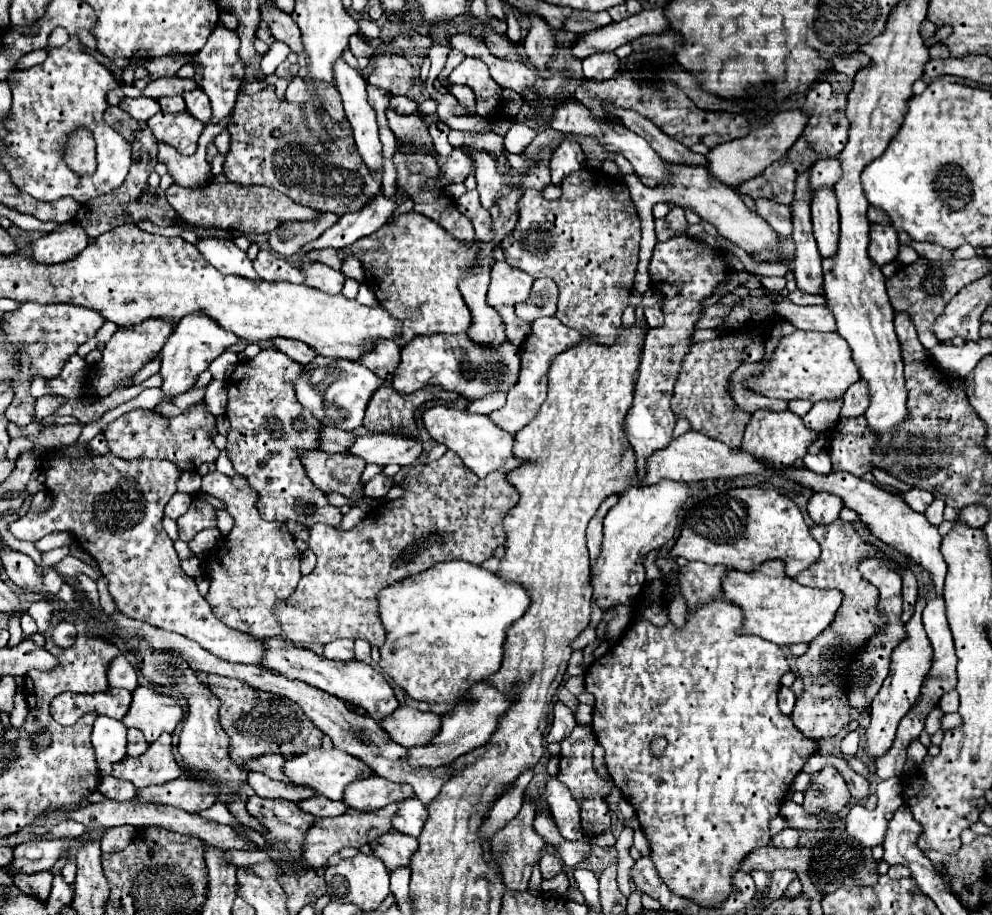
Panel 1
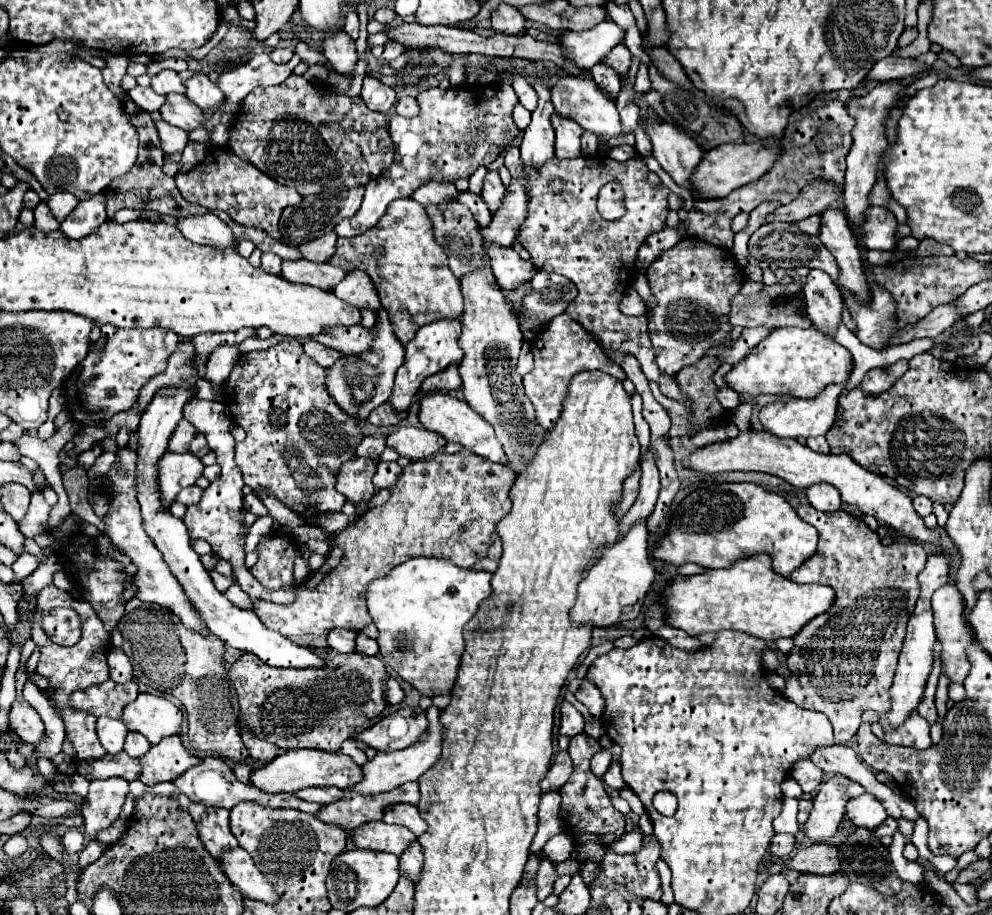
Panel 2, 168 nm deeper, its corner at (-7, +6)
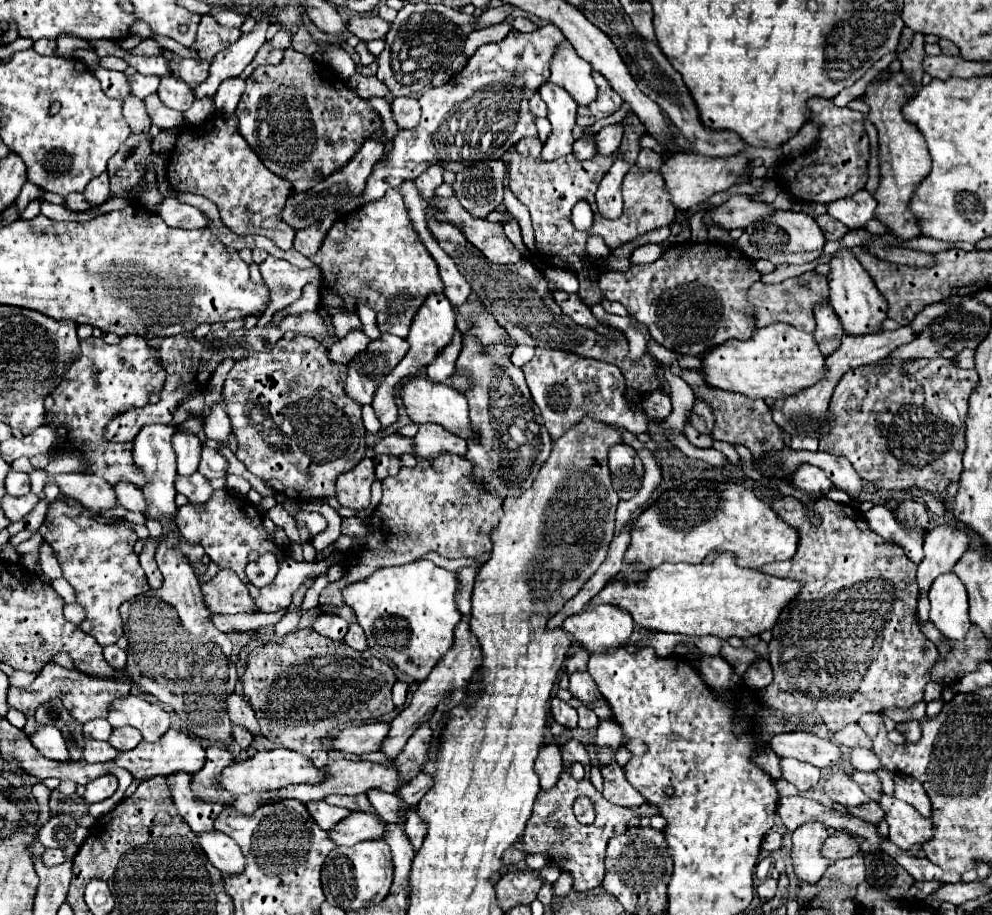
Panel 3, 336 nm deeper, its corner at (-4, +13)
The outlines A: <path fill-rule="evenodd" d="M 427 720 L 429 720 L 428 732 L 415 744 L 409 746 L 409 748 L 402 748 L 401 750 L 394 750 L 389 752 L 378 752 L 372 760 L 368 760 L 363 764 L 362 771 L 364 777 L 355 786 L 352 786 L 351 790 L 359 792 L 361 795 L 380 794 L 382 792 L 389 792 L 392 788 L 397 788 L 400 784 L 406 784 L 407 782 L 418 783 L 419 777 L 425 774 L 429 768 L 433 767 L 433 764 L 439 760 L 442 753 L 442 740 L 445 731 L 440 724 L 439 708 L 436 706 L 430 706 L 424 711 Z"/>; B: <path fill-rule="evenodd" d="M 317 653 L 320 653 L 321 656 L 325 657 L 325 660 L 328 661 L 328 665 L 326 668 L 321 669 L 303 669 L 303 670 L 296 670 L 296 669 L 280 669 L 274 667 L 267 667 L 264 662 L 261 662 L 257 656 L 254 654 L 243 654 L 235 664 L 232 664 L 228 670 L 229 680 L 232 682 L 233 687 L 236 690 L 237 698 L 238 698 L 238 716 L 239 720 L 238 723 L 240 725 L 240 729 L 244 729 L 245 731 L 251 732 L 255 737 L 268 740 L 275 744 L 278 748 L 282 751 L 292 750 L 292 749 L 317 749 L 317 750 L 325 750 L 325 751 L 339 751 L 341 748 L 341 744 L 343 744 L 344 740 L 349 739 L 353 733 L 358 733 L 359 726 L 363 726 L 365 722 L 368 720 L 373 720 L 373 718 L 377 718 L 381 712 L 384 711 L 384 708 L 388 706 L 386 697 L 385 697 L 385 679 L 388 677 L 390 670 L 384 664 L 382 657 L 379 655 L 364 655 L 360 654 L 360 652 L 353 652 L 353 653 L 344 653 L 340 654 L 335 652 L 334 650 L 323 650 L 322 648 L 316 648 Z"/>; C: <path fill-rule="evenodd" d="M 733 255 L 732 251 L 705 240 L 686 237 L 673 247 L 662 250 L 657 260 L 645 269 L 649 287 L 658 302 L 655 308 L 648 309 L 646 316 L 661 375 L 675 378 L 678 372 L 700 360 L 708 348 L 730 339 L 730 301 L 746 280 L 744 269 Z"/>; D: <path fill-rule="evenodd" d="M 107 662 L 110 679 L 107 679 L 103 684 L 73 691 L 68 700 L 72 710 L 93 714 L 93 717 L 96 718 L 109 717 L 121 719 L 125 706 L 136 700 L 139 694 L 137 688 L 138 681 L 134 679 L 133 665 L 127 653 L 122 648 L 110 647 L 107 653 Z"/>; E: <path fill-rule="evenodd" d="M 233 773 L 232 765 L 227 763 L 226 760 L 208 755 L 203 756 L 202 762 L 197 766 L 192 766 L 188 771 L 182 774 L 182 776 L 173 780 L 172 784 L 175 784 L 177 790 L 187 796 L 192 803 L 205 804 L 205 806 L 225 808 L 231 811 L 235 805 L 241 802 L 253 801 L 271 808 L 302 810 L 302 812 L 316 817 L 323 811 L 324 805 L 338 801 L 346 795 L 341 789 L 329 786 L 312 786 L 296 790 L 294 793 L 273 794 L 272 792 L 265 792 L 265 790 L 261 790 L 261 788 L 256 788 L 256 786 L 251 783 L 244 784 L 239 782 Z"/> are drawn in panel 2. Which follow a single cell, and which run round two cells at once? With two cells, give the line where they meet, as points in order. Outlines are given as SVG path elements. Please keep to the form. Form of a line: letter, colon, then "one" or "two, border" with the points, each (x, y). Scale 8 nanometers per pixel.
A: one
B: one
C: one
D: two, border (109, 679), (117, 683), (125, 683), (134, 679)
E: two, border (294, 793), (307, 801), (316, 801), (324, 804)

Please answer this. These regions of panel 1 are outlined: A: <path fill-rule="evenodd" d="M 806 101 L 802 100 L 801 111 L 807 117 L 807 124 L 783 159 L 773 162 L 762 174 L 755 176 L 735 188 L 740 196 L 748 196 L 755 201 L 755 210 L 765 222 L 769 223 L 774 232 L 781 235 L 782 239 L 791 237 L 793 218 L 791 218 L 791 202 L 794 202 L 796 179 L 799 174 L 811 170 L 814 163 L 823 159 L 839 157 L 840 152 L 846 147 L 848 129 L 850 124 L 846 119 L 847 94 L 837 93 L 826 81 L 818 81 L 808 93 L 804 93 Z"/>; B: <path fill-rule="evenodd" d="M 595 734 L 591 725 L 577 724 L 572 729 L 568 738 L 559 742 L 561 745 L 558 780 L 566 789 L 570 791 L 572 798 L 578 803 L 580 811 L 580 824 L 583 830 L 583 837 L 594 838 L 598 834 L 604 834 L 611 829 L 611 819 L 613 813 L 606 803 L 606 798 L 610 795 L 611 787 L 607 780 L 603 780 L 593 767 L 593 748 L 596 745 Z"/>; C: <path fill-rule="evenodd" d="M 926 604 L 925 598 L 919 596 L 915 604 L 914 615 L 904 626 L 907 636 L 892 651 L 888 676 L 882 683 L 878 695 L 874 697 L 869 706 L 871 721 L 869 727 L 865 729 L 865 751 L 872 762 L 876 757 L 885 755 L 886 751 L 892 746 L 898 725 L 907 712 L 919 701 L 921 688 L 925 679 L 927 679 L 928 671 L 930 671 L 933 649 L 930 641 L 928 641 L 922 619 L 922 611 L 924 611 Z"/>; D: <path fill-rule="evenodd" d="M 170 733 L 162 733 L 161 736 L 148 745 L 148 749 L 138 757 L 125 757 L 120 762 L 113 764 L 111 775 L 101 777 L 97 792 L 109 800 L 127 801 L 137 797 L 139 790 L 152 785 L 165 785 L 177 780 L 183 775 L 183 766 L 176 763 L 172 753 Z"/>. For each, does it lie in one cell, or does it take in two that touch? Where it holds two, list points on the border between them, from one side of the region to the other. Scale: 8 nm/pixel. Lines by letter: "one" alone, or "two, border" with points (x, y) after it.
A: two, border (755, 201), (759, 197), (765, 197), (789, 205)
B: one
C: one
D: two, border (111, 775), (129, 781), (138, 791)

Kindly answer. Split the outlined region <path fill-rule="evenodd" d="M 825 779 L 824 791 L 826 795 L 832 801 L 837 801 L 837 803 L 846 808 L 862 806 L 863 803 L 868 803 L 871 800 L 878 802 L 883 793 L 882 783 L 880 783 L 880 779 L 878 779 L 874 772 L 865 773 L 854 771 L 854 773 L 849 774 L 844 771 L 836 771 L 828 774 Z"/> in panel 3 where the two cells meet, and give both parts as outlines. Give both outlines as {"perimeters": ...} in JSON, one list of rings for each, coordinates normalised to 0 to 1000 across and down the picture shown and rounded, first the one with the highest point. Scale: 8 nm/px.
{"perimeters":[[[[851,843],[838,844],[831,854],[831,864],[839,875],[844,875],[853,883],[869,881],[878,873],[871,867],[867,854],[860,852]]],[[[861,843],[857,846],[857,849],[860,852],[867,854],[867,859],[871,867],[880,874],[885,877],[887,874],[887,870],[890,867],[889,856],[887,856],[887,851],[885,851],[884,847],[881,844],[872,845]]]]}

